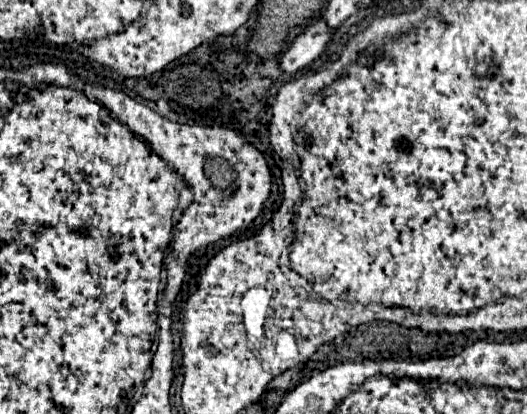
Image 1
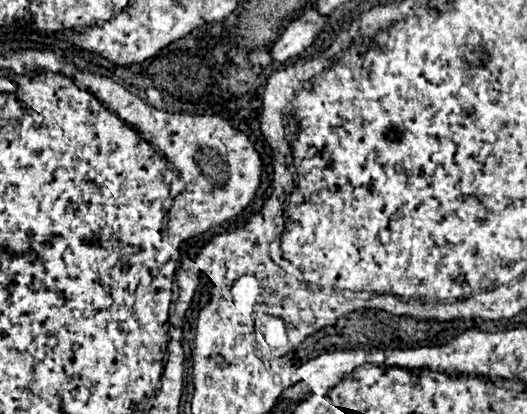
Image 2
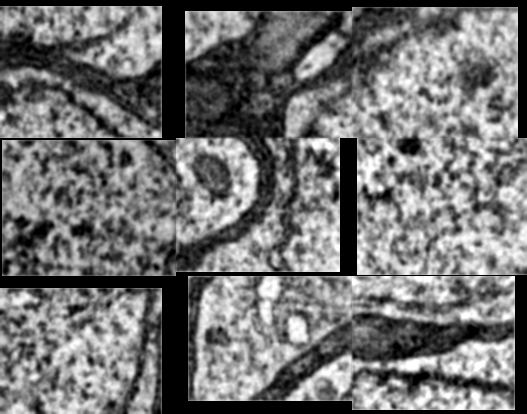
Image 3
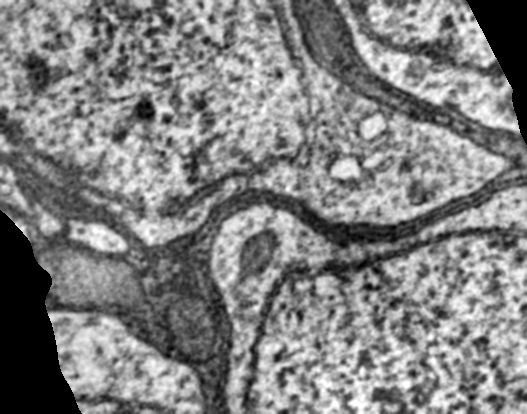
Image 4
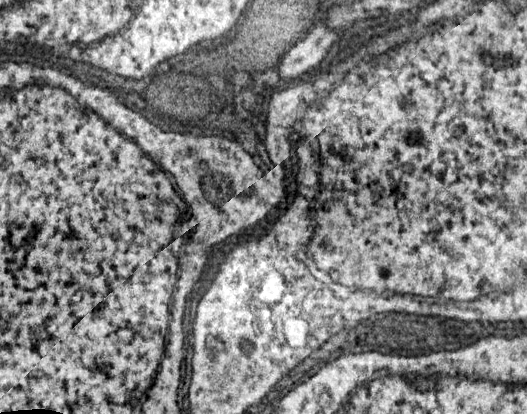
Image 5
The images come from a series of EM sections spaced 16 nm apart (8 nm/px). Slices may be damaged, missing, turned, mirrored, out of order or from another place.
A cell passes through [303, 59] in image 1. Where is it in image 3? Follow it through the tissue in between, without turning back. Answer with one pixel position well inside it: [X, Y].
[319, 57]

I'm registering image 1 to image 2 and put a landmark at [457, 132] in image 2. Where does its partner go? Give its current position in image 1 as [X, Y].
[468, 143]

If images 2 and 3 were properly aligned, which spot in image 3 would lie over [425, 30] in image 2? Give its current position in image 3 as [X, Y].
[426, 47]

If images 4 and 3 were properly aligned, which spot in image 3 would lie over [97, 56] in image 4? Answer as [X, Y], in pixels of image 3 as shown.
[464, 135]

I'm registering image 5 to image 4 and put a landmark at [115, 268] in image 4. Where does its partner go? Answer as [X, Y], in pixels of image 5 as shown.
[268, 55]

